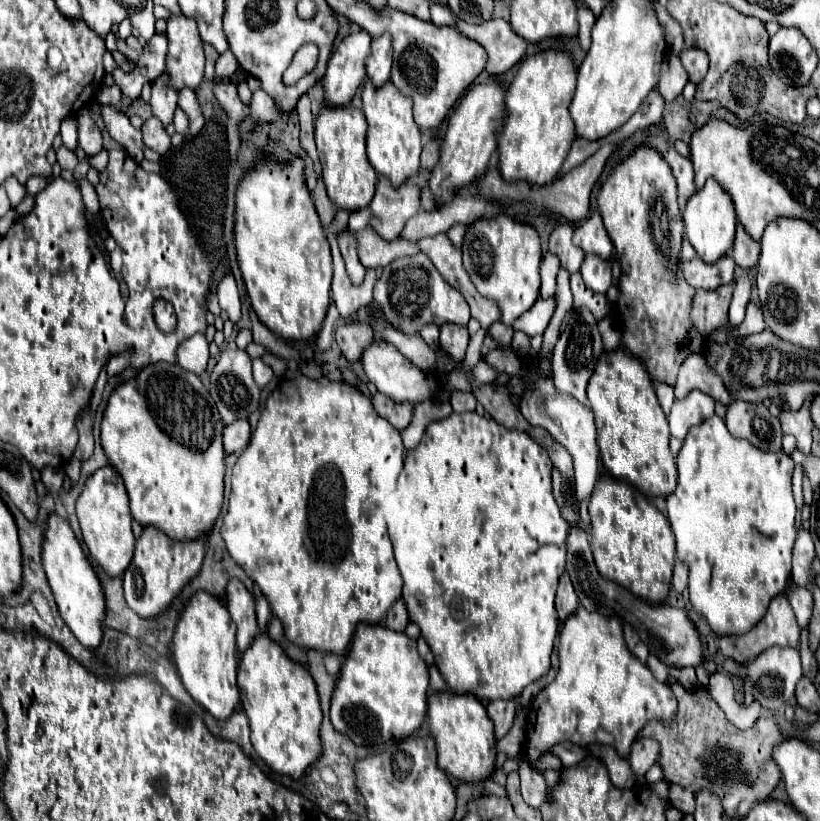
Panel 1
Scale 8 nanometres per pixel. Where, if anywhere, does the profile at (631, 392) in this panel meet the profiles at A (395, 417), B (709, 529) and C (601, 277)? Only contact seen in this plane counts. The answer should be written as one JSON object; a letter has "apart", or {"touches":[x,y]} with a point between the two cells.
{"A":"apart","B":{"touches":[676,479]},"C":"apart"}

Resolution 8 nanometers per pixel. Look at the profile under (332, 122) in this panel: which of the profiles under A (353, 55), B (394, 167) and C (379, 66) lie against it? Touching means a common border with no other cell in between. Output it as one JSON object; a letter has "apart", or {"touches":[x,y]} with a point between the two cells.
{"A":{"touches":[335,105]},"B":{"touches":[365,144]},"C":"apart"}

